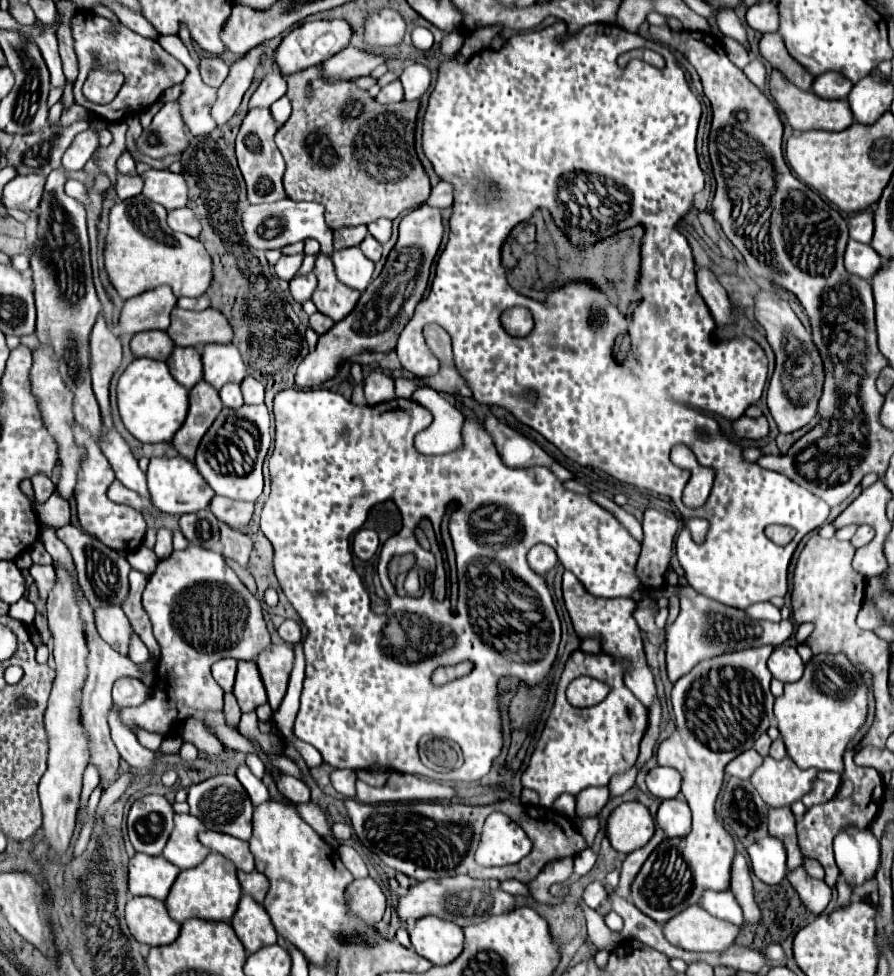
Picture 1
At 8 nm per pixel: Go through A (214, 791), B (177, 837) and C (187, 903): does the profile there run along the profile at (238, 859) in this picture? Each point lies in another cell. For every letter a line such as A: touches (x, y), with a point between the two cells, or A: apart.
A: touches (228, 834)
B: touches (201, 841)
C: touches (225, 858)

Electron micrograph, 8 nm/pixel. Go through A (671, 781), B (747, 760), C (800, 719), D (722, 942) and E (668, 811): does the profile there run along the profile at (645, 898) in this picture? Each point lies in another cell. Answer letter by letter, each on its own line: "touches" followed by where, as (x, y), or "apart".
A: touches (679, 774)
B: touches (734, 758)
C: touches (773, 710)
D: touches (681, 912)
E: touches (690, 822)

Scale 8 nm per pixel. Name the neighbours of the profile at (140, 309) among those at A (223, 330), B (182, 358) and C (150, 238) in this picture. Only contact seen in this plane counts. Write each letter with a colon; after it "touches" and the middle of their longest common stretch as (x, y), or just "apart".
A: touches (170, 317)
B: apart
C: touches (155, 288)

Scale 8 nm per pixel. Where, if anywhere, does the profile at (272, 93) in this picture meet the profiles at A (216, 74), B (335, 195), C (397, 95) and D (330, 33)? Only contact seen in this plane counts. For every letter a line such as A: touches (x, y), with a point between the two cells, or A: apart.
A: apart
B: touches (287, 85)
C: apart
D: touches (281, 70)

